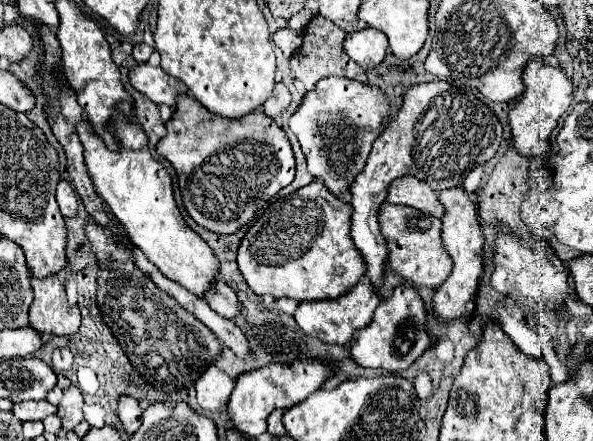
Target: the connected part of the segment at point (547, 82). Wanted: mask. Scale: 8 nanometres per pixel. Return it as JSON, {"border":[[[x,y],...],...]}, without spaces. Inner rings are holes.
{"border":[[[531,59],[523,73],[525,93],[517,105],[509,111],[509,125],[513,133],[513,147],[523,157],[539,157],[551,151],[551,133],[559,123],[559,117],[571,107],[573,85],[571,79],[559,67],[551,67],[541,59]]]}

